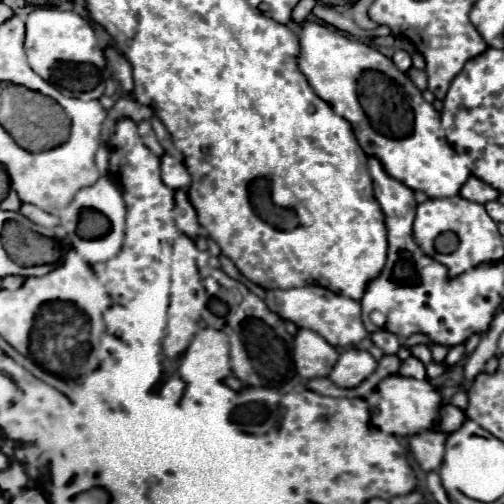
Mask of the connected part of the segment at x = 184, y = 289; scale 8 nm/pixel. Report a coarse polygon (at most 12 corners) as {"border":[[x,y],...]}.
{"border":[[190,238],[174,246],[164,354],[180,356],[200,326],[202,276]]}

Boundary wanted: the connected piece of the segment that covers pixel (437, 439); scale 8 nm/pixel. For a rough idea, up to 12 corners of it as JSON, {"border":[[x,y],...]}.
{"border":[[424,430],[410,438],[424,472],[440,468],[444,432]]}

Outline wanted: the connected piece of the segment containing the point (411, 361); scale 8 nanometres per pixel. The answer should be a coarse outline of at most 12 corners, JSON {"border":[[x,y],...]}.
{"border":[[410,356],[402,362],[398,374],[424,380],[426,366]]}

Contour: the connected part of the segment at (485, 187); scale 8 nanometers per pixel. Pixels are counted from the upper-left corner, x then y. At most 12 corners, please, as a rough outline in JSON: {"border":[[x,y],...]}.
{"border":[[470,176],[460,190],[470,202],[486,204],[500,196],[494,186]]}

